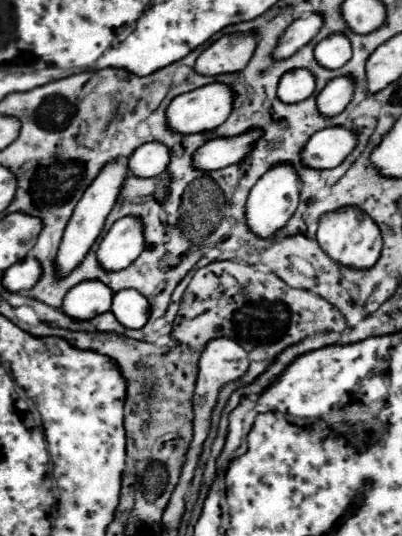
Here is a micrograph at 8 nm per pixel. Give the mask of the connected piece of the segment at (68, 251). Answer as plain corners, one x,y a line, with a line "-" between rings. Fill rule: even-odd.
115,159
113,163
105,163
105,167
101,167
97,179
93,179
93,183
85,189
81,201
77,203
77,207
73,211
71,221
67,223
67,229
65,229
65,235
63,235
59,253
57,253
55,263
57,263
57,273
59,275
71,273
83,261
83,257
87,255
87,251
91,249
91,245
95,243
95,239
103,231
105,219
107,219
109,211
113,209
113,203
117,201
117,195
121,193
121,183
125,183
127,173
129,173
127,163
121,161
121,159

